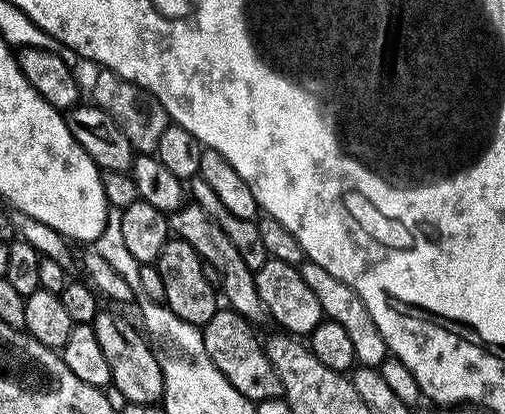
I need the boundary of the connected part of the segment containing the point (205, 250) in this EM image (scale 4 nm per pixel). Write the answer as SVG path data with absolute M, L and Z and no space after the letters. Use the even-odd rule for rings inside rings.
M182 204L168 215L169 228L172 237L187 240L187 244L191 244L191 248L195 248L195 252L199 252L202 262L211 264L211 268L215 268L221 277L221 285L219 294L222 299L227 301L228 309L241 314L247 321L260 324L266 321L267 315L263 308L263 300L259 300L259 292L255 288L255 271L247 268L247 264L243 264L243 259L239 257L239 252L233 245L231 240L227 240L227 236L223 236L223 228L219 228L219 224L215 224L215 220L211 220L211 216L207 216L207 212L203 212L203 208L199 208L195 204Z

